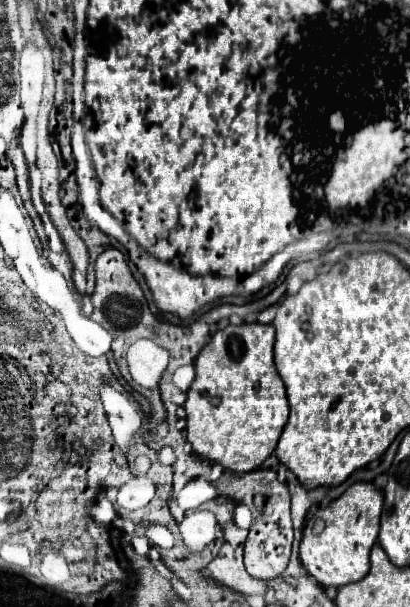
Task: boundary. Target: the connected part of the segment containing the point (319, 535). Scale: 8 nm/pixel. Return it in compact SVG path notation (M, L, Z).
M372 482L352 484L340 498L320 508L304 528L300 542L300 562L320 586L342 588L368 574L370 550L376 544L384 496Z

